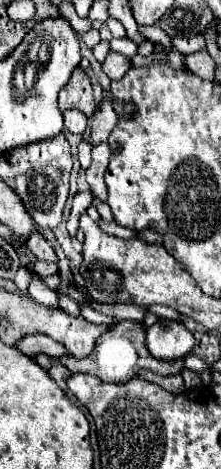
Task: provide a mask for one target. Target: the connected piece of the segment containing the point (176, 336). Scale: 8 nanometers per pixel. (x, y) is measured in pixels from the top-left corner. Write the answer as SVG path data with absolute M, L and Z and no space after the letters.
M162 319L146 329L146 349L154 359L184 359L194 349L194 335L176 321Z

